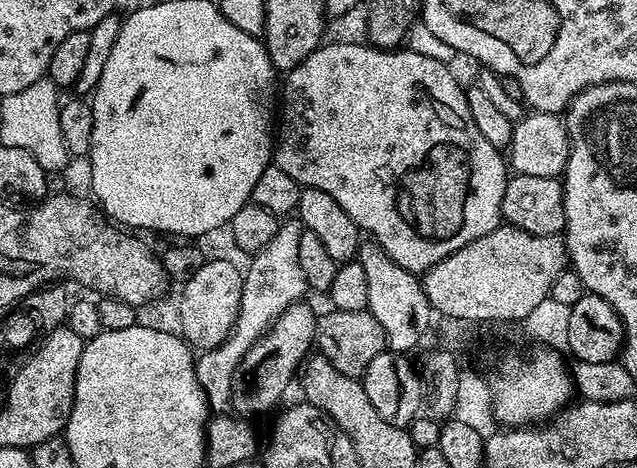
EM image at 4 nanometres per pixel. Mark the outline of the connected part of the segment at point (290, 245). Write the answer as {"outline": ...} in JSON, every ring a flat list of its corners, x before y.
{"outline":[[292,217,281,222,278,233,270,240,270,245,251,256,249,263,252,264,249,265,248,271,246,267,243,272,242,301,238,305,238,317,234,321,231,333,226,337,226,341,222,341,211,351,203,352,196,359,196,376,213,412,224,413,229,410,232,385,248,350,272,328,272,322,289,305,301,302,305,298,304,291,309,290,306,273,302,273,302,265,298,265,298,241,301,230,299,218]]}

